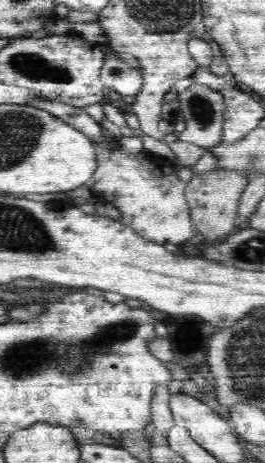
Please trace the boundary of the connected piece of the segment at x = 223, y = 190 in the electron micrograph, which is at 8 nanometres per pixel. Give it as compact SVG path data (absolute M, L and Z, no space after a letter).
M214 170L210 172L196 173L187 184L187 204L191 206L191 217L194 219L197 234L204 234L206 243L221 242L232 231L237 231L238 208L243 192L247 188L249 180L241 172L234 170Z

